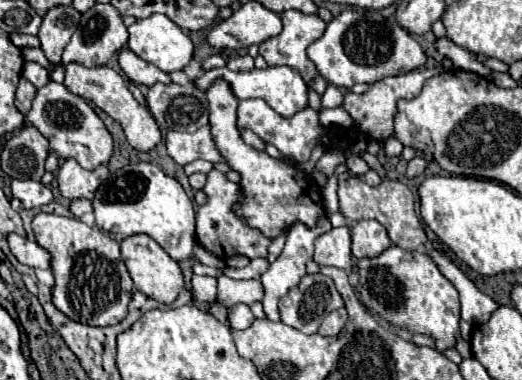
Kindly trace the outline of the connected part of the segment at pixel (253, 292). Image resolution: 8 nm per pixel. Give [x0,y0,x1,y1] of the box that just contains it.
[218,274,264,308]

